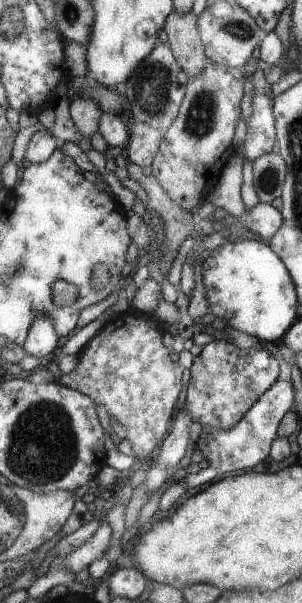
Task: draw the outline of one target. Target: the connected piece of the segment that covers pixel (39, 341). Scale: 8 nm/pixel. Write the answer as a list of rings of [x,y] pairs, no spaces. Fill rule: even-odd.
[[[37,315],[33,319],[33,324],[28,330],[27,339],[22,345],[23,351],[31,357],[37,359],[49,359],[54,352],[57,352],[57,340],[59,339],[57,333],[53,331],[51,319]]]

